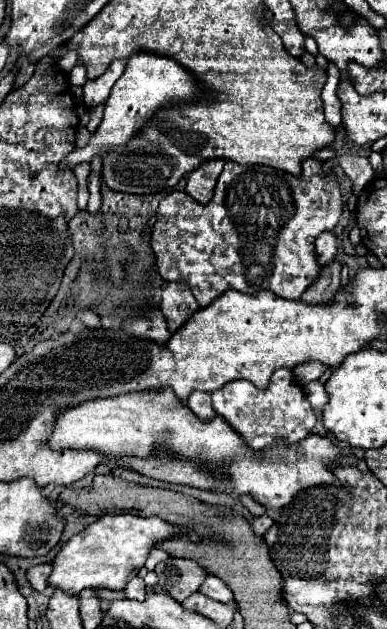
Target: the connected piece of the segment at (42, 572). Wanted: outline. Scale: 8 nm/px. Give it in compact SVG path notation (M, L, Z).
M44 563L44 565L36 565L36 567L32 567L30 571L28 571L28 581L30 581L30 585L36 589L36 591L40 591L40 593L44 593L44 591L48 591L48 575L52 573L52 565L48 565L48 563Z

